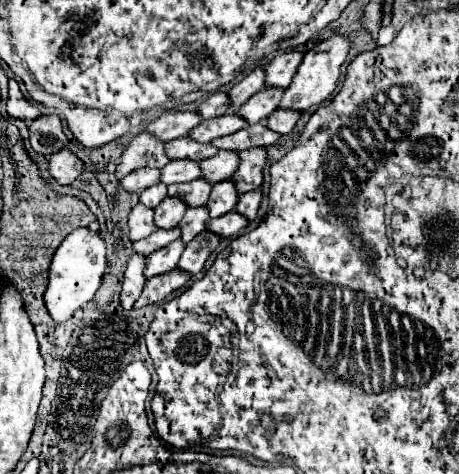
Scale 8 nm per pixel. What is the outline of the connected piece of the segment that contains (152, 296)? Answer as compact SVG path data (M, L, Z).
M174 269L174 271L170 271L168 275L158 275L158 277L148 279L146 285L144 285L142 295L140 295L140 297L136 299L136 303L134 303L134 309L142 309L142 307L146 307L146 305L164 301L170 293L178 291L178 289L184 287L188 281L190 281L190 277L188 277L184 271L180 271L180 269Z

